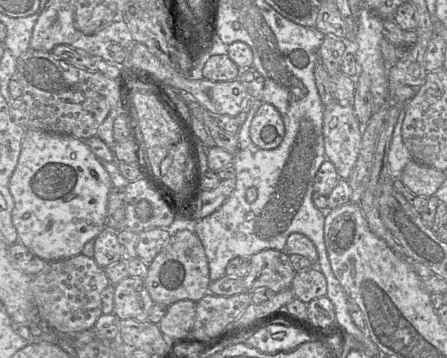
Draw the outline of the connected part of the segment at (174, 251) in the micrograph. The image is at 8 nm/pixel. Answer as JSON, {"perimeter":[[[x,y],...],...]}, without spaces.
{"perimeter":[[[193,229],[181,230],[170,236],[162,250],[149,264],[144,283],[153,302],[166,306],[180,300],[198,302],[209,292],[207,257],[202,242]]]}

